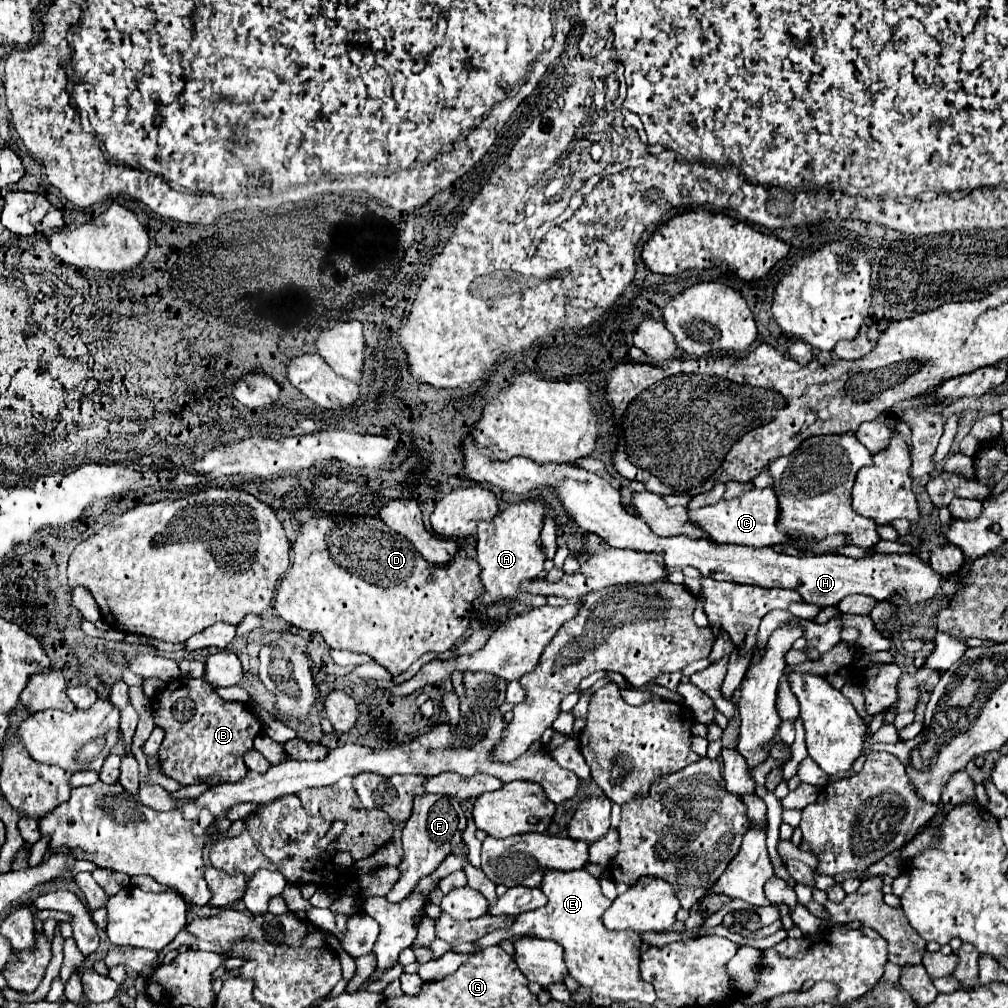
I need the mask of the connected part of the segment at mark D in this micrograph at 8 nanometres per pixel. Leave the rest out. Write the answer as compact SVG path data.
M378 512L354 518L312 516L300 526L300 534L294 542L294 562L280 578L274 610L288 624L318 632L330 648L368 654L392 676L398 676L422 654L450 650L468 630L470 620L478 614L474 600L484 594L478 574L478 560L468 556L462 548L446 566L428 564L404 536L392 532L380 520Z

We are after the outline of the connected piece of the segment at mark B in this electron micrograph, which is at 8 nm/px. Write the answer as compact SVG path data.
M182 676L168 682L150 702L156 726L164 728L166 736L158 750L158 762L164 774L188 786L198 782L234 782L246 776L244 754L252 750L254 738L262 732L262 722L246 704L226 702L202 678Z

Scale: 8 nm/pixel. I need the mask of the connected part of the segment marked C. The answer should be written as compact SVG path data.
M752 488L744 496L732 500L720 500L718 504L704 506L698 510L688 510L688 520L702 528L714 542L720 544L746 545L755 548L772 546L778 542L796 544L776 528L778 520L778 500L772 488Z

